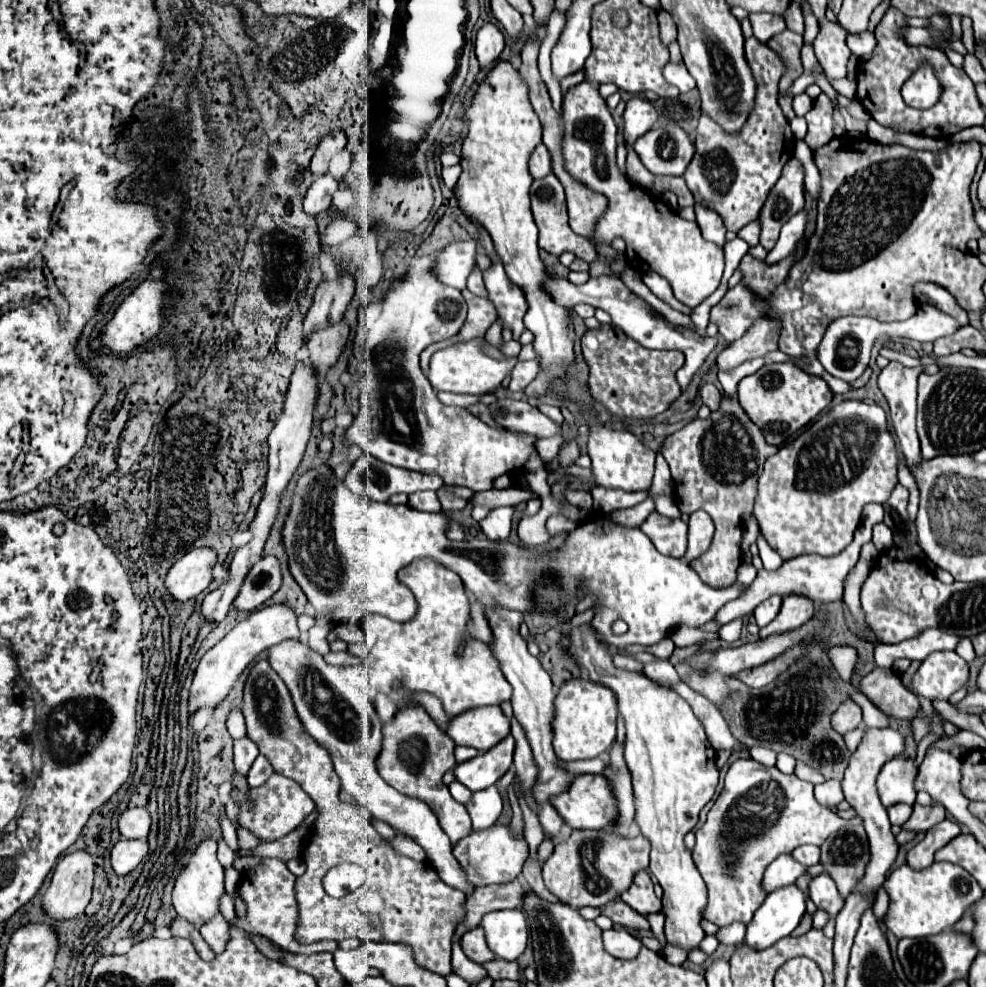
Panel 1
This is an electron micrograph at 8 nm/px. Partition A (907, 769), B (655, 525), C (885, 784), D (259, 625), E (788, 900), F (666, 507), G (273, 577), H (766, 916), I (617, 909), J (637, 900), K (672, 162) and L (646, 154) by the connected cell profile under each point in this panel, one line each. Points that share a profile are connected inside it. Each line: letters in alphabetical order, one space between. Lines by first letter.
A C
B
D
E H
F
G
I
J
K L

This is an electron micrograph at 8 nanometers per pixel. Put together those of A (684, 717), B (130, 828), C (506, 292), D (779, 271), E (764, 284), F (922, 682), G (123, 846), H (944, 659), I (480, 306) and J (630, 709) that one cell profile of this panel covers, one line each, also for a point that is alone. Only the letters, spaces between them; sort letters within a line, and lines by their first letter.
A J
B
C
D E
F H
G
I

